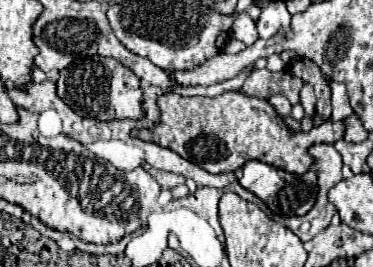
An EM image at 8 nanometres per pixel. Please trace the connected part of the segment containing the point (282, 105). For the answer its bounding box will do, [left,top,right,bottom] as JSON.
[268,95,292,117]

